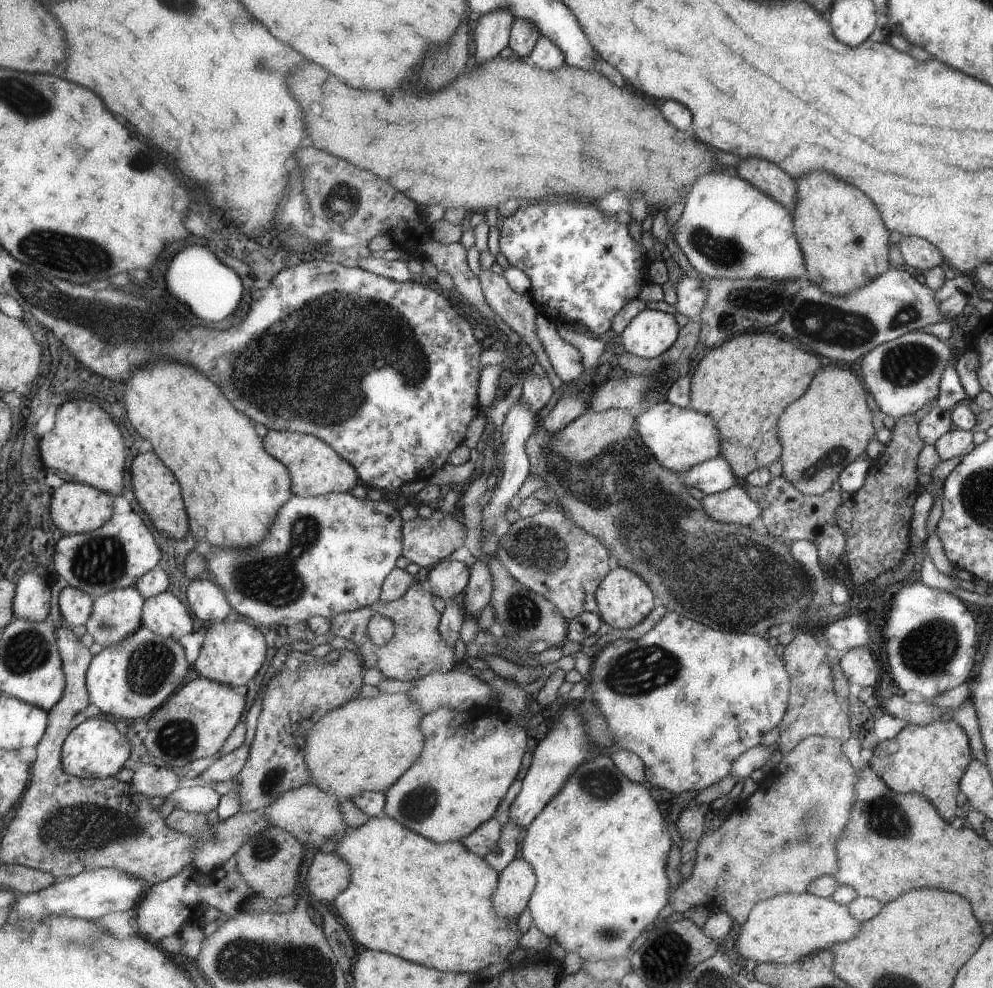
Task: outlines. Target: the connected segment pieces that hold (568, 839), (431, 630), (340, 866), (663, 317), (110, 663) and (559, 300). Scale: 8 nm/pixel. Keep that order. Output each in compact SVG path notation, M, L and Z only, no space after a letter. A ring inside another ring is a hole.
M597 753L593 758L585 760L580 767L568 777L564 787L559 788L556 796L541 808L540 815L536 817L525 828L523 841L521 842L521 860L532 866L533 873L536 876L535 890L528 900L529 914L533 919L532 925L535 926L548 939L555 942L567 953L574 952L579 954L583 961L601 961L617 960L617 958L628 957L631 953L629 946L631 942L641 935L643 928L647 924L655 923L661 916L666 913L667 893L670 889L667 878L667 853L671 846L671 838L667 832L667 826L657 810L657 804L653 802L651 794L642 784L630 782L617 768L613 765L611 758L600 756Z
M415 582L402 596L392 602L378 599L376 603L367 607L334 615L329 619L327 635L345 638L354 643L362 656L361 662L365 670L375 668L389 680L405 682L417 680L429 672L447 673L453 669L453 662L457 662L454 646L445 644L444 637L437 630L437 622L439 612L435 612L435 608L431 606L430 592L425 592L421 584ZM373 614L389 618L395 626L393 636L383 646L371 644L365 630L365 625Z
M318 850L307 870L306 891L314 900L325 905L331 904L345 888L348 888L350 879L348 865L337 857L337 854L326 854Z
M645 308L621 332L619 348L643 360L656 358L675 342L680 324L678 316Z
M142 627L122 642L105 647L97 654L89 666L86 682L93 705L103 713L129 723L151 716L194 675L194 667L185 656L185 648L177 640Z
M555 202L533 206L519 206L502 222L499 231L499 250L507 263L519 268L529 278L530 300L536 314L545 316L554 324L583 324L593 334L602 334L609 328L615 312L635 300L645 282L645 266L639 258L639 246L629 238L625 222L617 222L615 216L603 216L593 204L569 204Z

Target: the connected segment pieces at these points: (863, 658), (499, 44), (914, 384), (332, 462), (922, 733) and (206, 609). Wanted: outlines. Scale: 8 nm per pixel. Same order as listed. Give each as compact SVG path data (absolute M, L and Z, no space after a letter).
M857 646L845 651L839 660L839 665L841 672L849 678L850 684L865 687L875 684L875 680L877 680L879 668L875 665L866 646Z
M495 8L492 12L474 19L475 64L481 67L489 58L498 56L508 46L510 28L514 17L507 8Z
M910 331L869 350L859 362L861 378L880 412L894 419L914 414L939 395L939 385L952 349L931 334Z
M269 431L264 439L265 448L285 466L291 478L291 491L294 496L315 497L329 492L350 493L359 483L356 470L343 457L335 452L324 441L312 435L291 431Z
M935 720L925 726L906 725L893 738L879 741L872 751L869 768L892 792L919 794L931 801L945 820L953 820L957 786L971 763L965 732L955 722Z
M193 580L189 583L188 604L193 614L205 625L221 620L232 609L224 590L217 588L212 580Z

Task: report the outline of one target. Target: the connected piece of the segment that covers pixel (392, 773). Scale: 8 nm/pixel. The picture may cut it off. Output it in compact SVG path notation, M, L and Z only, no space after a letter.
M379 693L373 698L353 698L349 703L325 712L309 728L304 740L304 764L311 774L313 788L333 794L338 800L350 799L359 792L385 793L420 757L424 736L420 732L420 712L405 693Z

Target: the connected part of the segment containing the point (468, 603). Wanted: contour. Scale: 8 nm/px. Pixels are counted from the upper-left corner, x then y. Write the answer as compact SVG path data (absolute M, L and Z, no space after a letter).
M475 560L471 565L470 573L472 576L469 579L468 586L460 597L466 618L480 614L492 596L493 578L487 570L487 564L483 560Z

